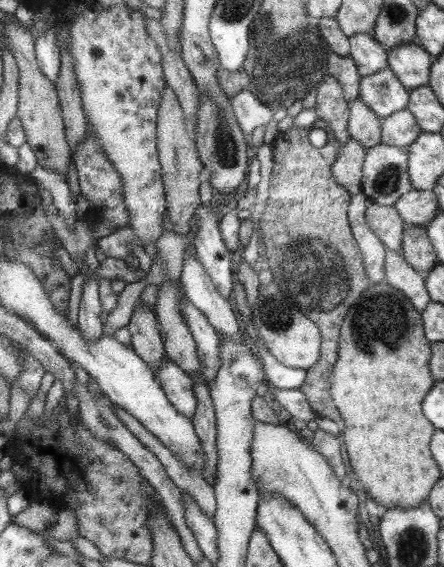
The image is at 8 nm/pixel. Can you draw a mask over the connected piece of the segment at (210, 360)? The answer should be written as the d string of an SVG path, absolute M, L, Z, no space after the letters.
M187 297L181 299L181 311L184 311L184 318L186 322L188 322L189 330L192 332L193 338L197 342L197 351L202 359L202 365L205 365L205 369L202 370L201 375L203 375L205 381L212 383L216 379L220 365L222 365L219 358L219 334L214 327L210 325L207 317Z

